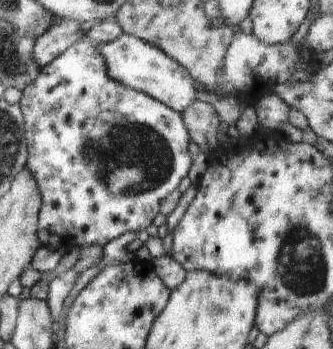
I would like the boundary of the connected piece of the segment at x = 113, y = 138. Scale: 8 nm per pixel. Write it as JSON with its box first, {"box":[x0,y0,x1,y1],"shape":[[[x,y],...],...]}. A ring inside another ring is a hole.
{"box":[18,35,194,250],"shape":[[[86,35],[81,40],[77,40],[75,44],[71,44],[60,56],[49,62],[47,66],[40,68],[37,78],[29,86],[25,86],[23,97],[18,103],[24,117],[24,138],[28,149],[28,160],[25,168],[31,172],[31,176],[37,182],[42,197],[42,206],[38,215],[38,240],[43,247],[51,246],[51,250],[53,250],[53,246],[55,246],[55,250],[59,248],[59,242],[67,242],[67,238],[73,240],[75,246],[79,246],[80,249],[83,246],[95,246],[95,244],[105,247],[111,240],[119,238],[124,233],[139,233],[145,230],[160,212],[161,200],[178,188],[183,178],[188,176],[193,164],[194,157],[189,154],[188,150],[191,136],[183,124],[181,113],[171,110],[145,92],[128,88],[119,80],[110,78],[107,64],[105,64],[105,60],[103,60],[103,56],[97,50],[96,45]],[[103,182],[111,182],[111,188],[107,190],[107,186]]]}

